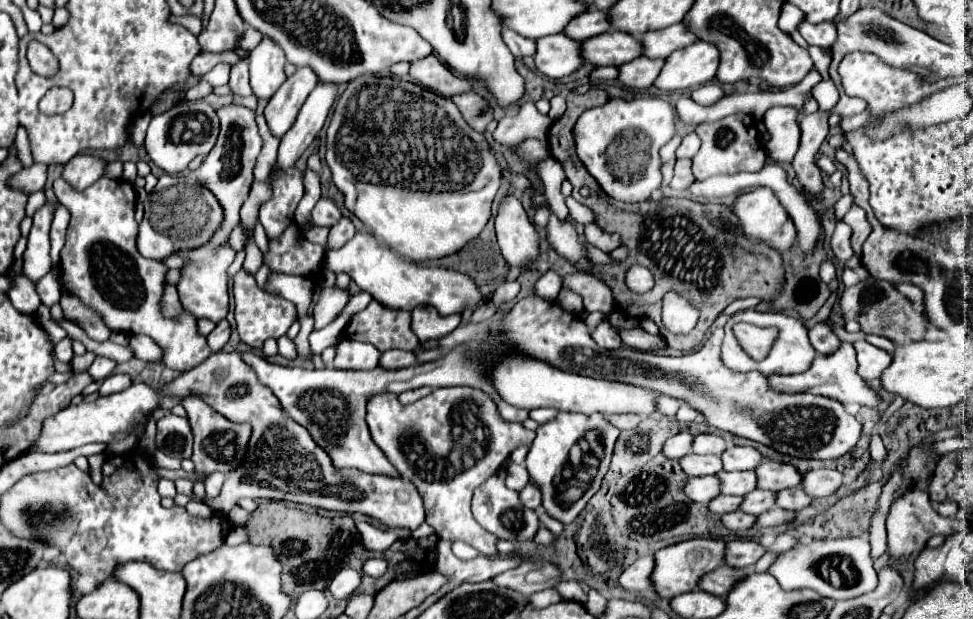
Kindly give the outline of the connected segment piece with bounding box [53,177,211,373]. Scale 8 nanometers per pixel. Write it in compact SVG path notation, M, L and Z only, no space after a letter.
M59 177L53 183L53 191L71 211L69 237L61 249L61 277L65 285L85 307L95 309L111 331L149 335L161 347L161 363L167 369L185 373L203 363L211 355L211 349L205 337L197 333L195 317L185 311L175 319L163 319L159 313L167 269L161 261L139 255L135 247L135 187L121 179L103 177L85 191L77 191Z

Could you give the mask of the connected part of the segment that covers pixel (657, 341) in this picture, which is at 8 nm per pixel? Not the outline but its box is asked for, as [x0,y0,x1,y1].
[619,327,667,353]

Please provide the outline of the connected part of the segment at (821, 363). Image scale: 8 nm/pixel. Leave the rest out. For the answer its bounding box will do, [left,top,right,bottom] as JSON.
[769,343,879,407]

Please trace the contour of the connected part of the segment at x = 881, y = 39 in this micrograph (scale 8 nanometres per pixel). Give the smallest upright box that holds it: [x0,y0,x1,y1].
[825,5,941,117]

